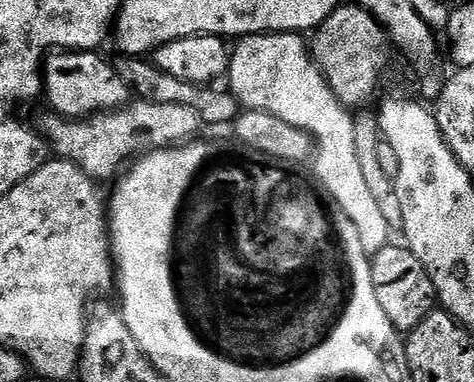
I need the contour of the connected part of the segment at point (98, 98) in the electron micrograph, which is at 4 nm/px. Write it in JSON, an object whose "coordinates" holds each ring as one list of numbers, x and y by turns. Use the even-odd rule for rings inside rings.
{"coordinates":[[61,51,46,56,41,68,45,99,51,102,50,110,65,119,81,119,96,113,114,111,132,98,132,93,117,77,114,66,95,51]]}

